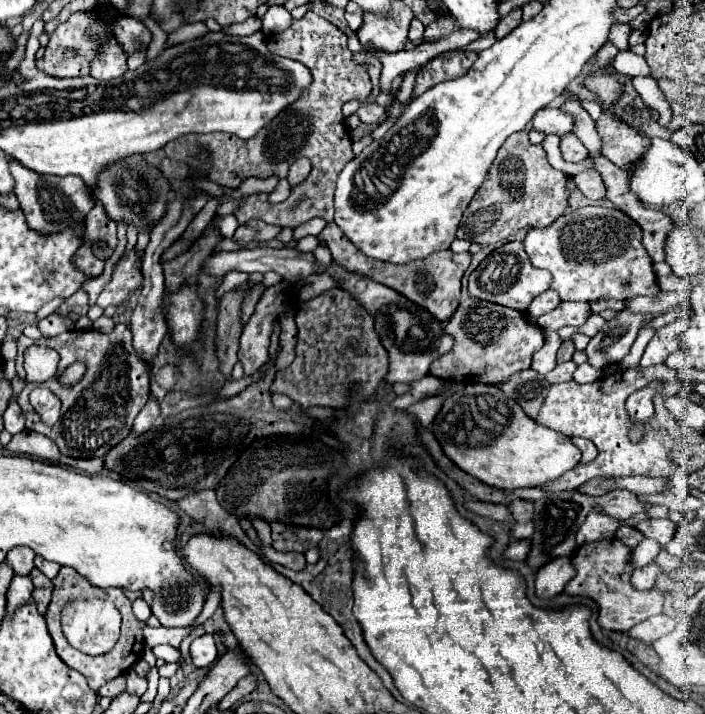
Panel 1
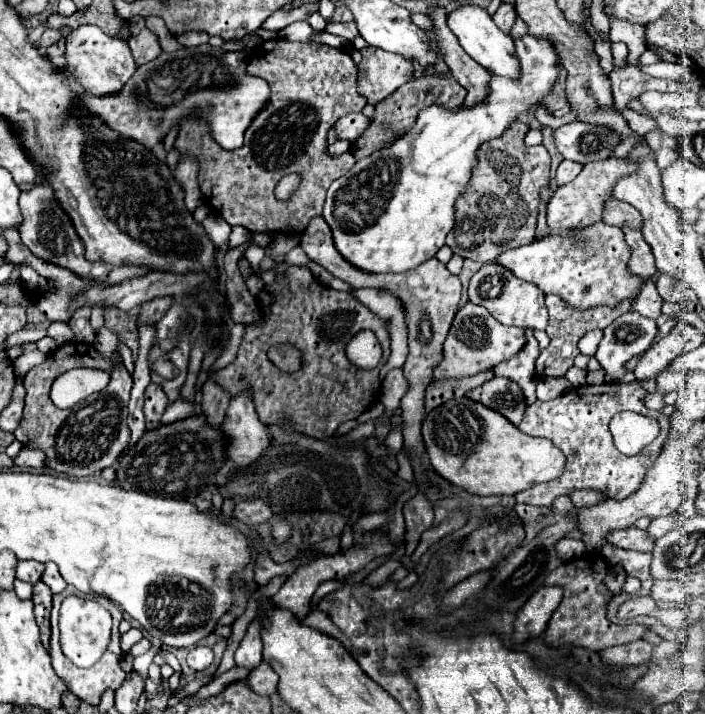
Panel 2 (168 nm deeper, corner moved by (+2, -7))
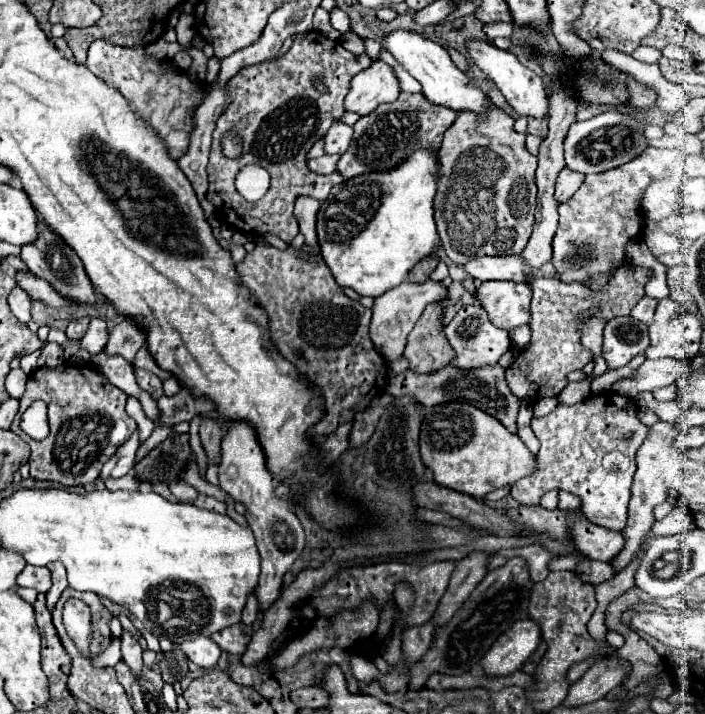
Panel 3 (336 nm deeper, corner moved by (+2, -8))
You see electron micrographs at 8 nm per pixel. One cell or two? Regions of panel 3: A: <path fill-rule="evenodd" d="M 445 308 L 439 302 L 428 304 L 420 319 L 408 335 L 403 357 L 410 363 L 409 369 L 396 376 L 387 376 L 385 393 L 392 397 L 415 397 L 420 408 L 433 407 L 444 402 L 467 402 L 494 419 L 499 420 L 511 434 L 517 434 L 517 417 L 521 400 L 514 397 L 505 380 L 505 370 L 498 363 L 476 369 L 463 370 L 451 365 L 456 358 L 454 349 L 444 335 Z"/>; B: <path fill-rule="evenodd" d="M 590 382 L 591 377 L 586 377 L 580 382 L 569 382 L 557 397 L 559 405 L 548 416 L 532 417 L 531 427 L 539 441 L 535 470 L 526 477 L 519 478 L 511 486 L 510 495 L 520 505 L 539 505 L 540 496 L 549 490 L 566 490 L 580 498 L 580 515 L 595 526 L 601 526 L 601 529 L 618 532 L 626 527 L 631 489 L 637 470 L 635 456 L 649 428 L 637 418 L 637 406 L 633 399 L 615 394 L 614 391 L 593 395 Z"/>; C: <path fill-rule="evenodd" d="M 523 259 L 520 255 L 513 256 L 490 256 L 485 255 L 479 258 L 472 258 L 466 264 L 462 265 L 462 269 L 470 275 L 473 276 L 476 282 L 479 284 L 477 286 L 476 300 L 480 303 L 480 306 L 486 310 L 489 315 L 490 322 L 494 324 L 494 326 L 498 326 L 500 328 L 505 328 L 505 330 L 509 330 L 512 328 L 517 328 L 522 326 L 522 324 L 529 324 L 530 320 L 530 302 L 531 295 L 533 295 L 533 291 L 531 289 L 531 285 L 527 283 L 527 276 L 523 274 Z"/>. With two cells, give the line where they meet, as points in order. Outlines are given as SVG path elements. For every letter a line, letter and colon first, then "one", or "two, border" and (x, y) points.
A: two, border (450, 365), (424, 374), (408, 369)
B: two, border (591, 394), (578, 403), (567, 406), (559, 405)
C: two, border (478, 283), (493, 279), (523, 281), (526, 283)

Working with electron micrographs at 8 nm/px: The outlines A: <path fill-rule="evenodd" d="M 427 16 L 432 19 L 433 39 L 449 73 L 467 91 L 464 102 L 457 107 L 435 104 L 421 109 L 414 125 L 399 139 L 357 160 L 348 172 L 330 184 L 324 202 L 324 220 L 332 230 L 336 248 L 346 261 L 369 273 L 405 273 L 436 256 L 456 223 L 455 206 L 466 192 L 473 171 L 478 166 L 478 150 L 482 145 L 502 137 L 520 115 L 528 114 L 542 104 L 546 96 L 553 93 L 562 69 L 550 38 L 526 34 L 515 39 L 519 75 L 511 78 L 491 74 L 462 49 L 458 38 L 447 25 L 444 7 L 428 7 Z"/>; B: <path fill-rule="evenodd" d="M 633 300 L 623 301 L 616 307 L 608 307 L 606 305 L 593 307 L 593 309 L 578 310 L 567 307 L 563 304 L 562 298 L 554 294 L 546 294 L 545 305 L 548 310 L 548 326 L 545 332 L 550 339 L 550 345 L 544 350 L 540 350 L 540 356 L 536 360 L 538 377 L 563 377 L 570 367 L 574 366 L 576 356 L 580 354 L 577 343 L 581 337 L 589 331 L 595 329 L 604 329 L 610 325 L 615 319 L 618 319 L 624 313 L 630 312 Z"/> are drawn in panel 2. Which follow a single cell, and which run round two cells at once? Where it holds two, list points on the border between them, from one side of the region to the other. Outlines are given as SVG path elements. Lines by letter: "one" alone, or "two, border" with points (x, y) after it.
A: two, border (491, 74), (486, 84), (487, 89), (484, 99), (469, 105), (463, 103)
B: one

